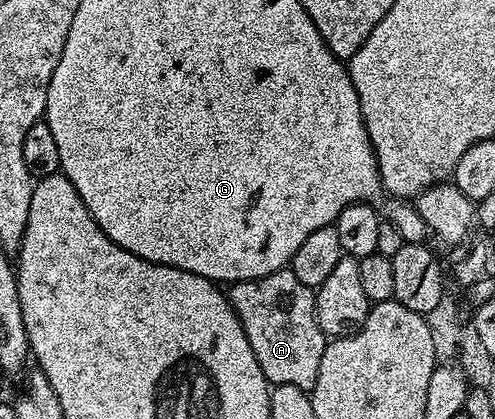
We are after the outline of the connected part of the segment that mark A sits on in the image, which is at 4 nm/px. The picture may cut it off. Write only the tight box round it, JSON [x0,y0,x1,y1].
[229,269,329,393]

